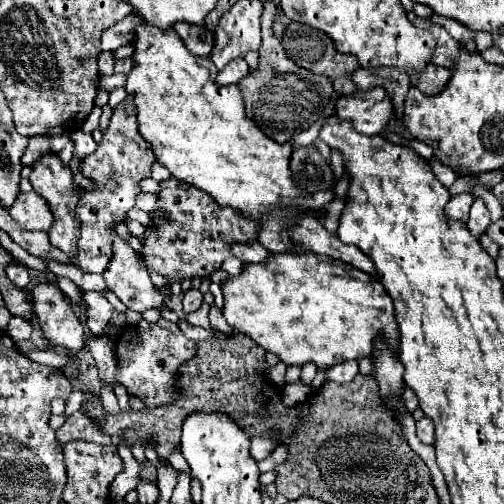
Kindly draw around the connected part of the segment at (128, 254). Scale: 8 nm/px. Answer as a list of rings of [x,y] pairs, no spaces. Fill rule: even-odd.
[[[114,235],[114,257],[104,273],[104,279],[118,299],[132,311],[158,309],[166,305],[164,295],[152,285],[148,271],[138,261],[138,253]]]

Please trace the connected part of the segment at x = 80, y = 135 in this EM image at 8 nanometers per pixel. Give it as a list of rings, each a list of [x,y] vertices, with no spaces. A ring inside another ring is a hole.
[[[76,131],[76,135],[70,135],[70,139],[74,141],[74,155],[80,157],[80,155],[88,155],[88,153],[94,153],[96,151],[96,143],[92,139],[90,133],[84,133],[84,131]]]

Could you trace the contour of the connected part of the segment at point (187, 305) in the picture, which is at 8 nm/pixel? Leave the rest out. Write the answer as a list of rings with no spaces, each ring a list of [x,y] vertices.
[[[188,289],[184,293],[184,313],[192,313],[202,305],[202,293],[198,289]]]

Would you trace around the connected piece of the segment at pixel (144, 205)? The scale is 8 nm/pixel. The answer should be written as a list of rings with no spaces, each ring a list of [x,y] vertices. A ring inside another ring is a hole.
[[[140,193],[138,197],[136,197],[136,207],[138,209],[142,209],[142,211],[146,211],[146,213],[158,213],[158,201],[156,201],[156,195],[152,195],[152,193]]]

